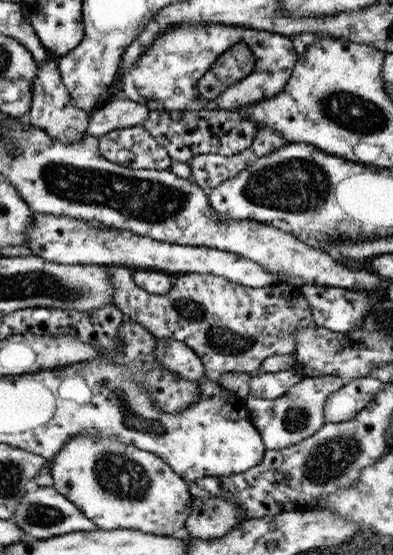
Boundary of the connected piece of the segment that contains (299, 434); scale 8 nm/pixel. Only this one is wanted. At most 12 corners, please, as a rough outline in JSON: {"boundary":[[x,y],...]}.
{"boundary":[[307,377],[284,394],[245,397],[267,450],[325,425],[325,402],[346,381]]}

